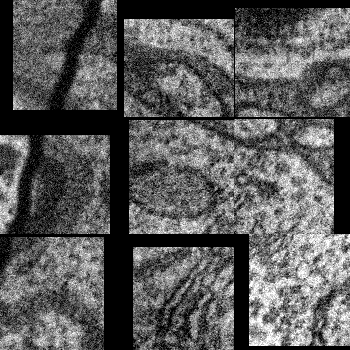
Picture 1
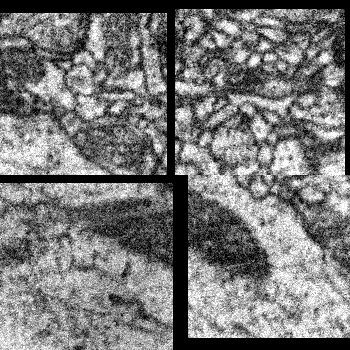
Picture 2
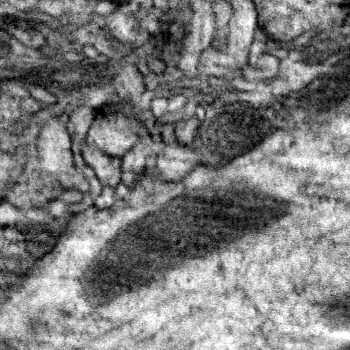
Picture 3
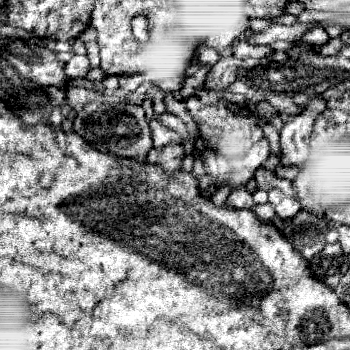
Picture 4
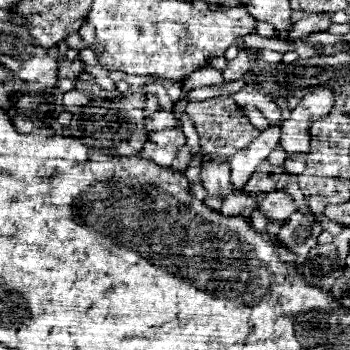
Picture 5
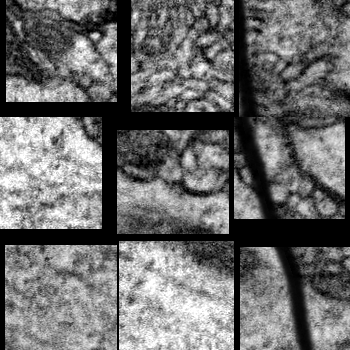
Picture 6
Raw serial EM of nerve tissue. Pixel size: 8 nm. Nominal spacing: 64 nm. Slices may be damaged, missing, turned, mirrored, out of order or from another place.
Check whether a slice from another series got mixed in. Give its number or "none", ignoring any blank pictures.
1

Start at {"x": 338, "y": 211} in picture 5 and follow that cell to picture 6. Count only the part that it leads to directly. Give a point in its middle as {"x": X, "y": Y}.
{"x": 326, "y": 204}

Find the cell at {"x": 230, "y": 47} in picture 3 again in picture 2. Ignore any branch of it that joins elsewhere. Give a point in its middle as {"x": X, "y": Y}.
{"x": 96, "y": 38}

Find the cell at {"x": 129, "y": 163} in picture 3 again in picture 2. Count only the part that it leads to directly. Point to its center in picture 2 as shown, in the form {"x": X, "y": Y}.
{"x": 212, "y": 170}

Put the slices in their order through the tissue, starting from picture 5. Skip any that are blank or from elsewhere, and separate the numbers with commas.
5, 4, 3, 2, 6

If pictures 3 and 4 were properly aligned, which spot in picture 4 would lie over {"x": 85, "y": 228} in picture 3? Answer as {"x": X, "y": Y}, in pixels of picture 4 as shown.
{"x": 264, "y": 228}

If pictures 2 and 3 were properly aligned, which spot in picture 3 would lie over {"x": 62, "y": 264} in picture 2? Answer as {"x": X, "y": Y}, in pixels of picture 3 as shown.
{"x": 284, "y": 257}

